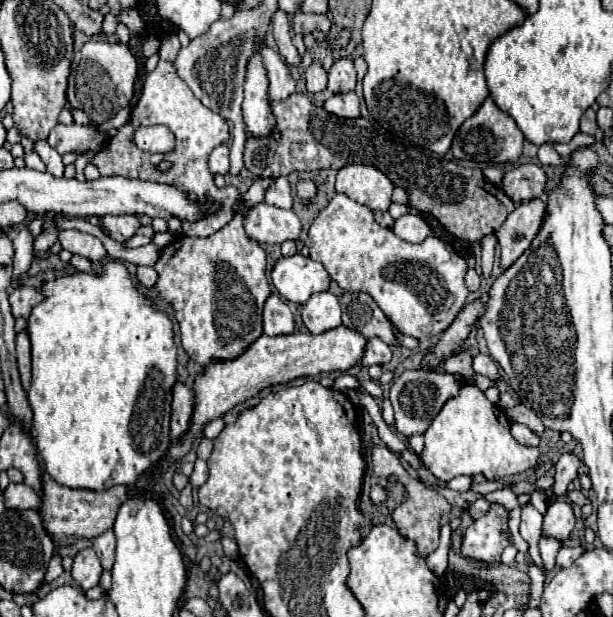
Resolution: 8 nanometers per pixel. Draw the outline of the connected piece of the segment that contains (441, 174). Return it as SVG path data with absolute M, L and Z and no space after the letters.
M293 94L283 102L271 102L277 118L279 138L249 136L245 142L245 168L261 178L287 176L293 170L323 170L343 168L349 164L369 164L381 170L395 186L405 188L409 206L433 214L441 226L455 238L465 242L481 242L483 236L495 234L499 224L515 210L515 202L501 192L499 186L485 180L477 168L463 168L451 160L403 148L403 144L389 140L365 118L339 118L325 108L317 108L307 96Z

